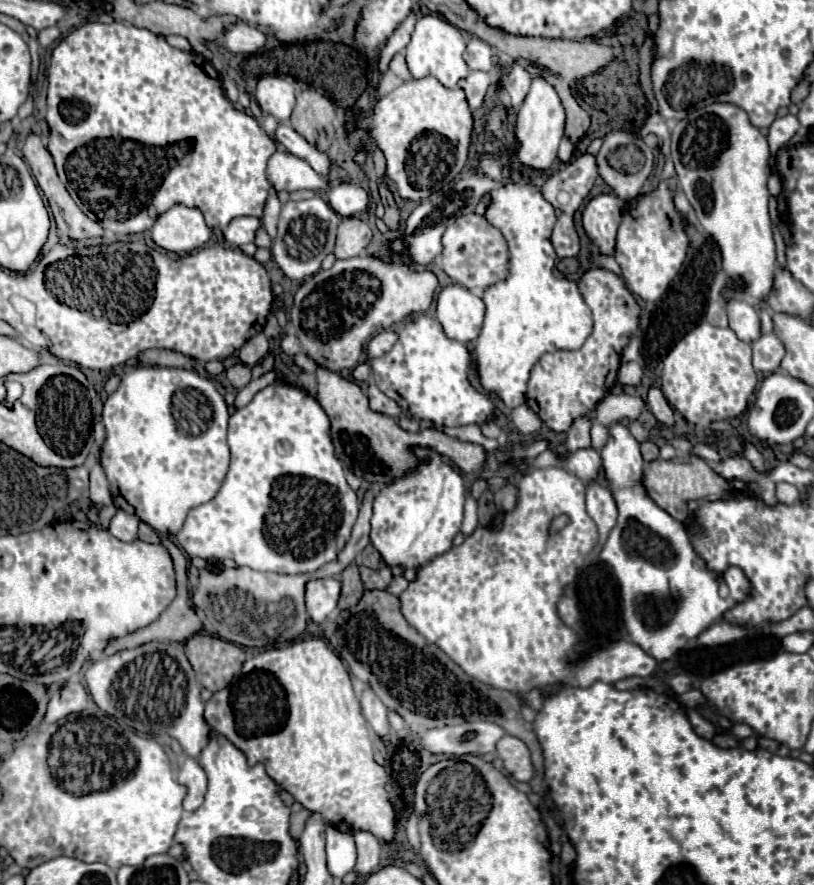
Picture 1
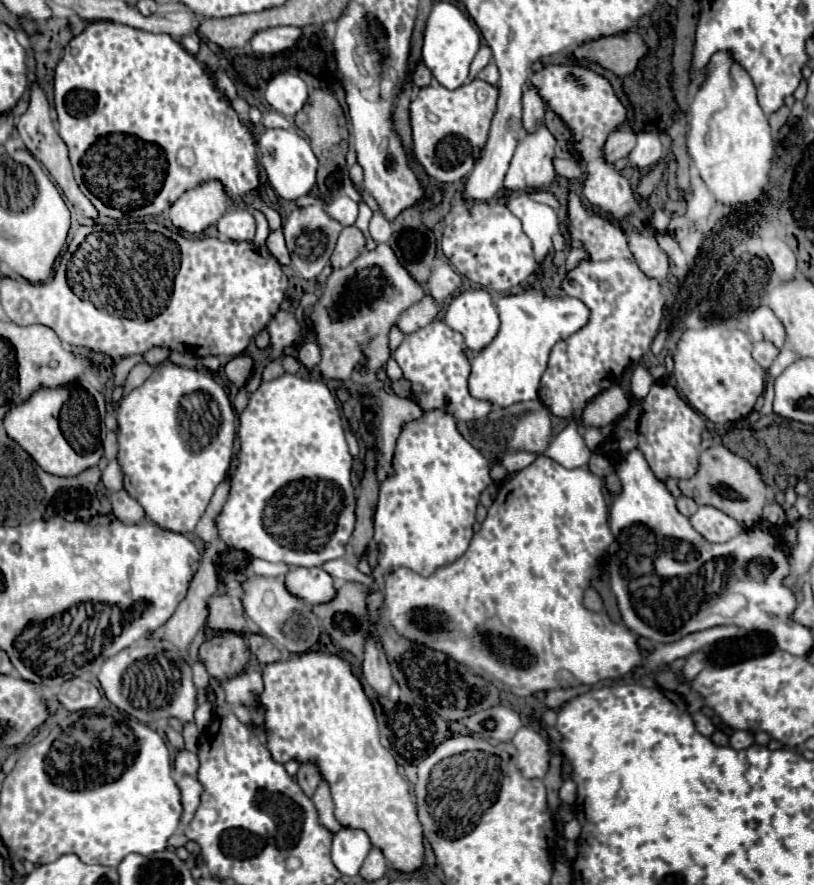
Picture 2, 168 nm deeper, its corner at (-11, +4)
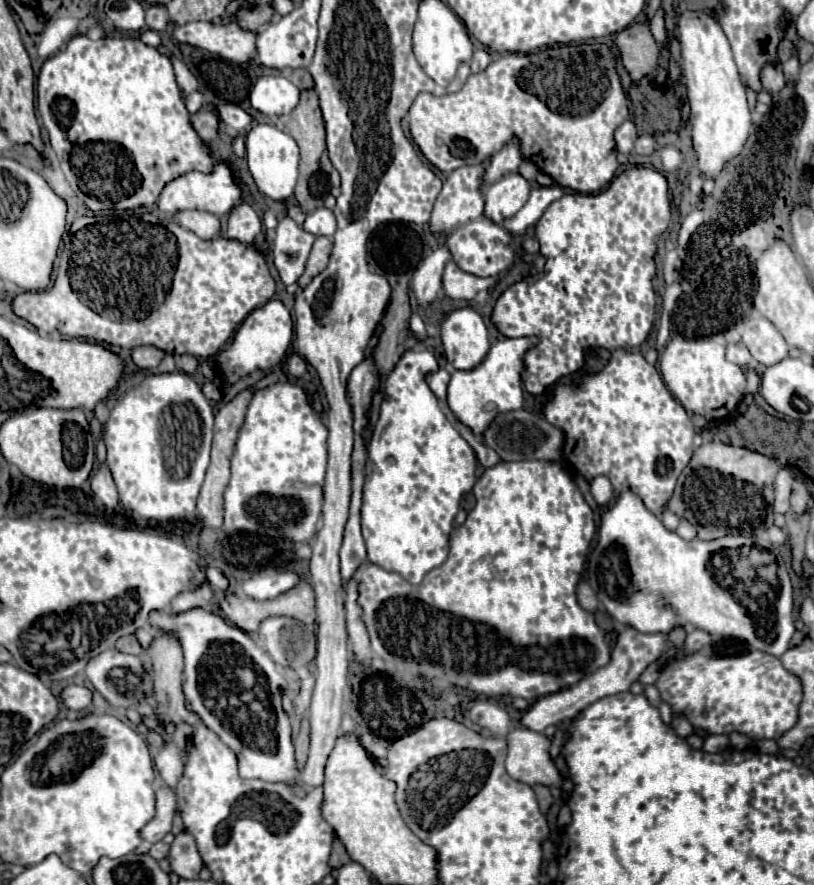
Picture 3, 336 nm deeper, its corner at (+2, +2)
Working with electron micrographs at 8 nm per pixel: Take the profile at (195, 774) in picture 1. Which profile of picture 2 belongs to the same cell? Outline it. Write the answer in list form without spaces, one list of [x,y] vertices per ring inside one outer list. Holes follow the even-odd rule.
[[[181,777],[177,781],[177,787],[181,791],[181,805],[183,805],[183,815],[181,815],[181,825],[189,825],[191,817],[195,815],[195,809],[199,807],[199,797],[203,787],[199,785],[199,781],[195,777]]]

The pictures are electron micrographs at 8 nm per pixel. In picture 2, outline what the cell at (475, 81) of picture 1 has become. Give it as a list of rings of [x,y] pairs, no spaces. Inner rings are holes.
[[[489,63],[477,77],[483,79],[483,81],[487,81],[487,83],[491,83],[491,85],[497,85],[499,83],[499,71],[497,71],[495,63]]]

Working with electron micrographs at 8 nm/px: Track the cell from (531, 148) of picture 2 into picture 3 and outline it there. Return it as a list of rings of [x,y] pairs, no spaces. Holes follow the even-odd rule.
[[[506,173],[502,179],[494,181],[486,189],[486,207],[484,215],[492,221],[502,221],[504,217],[512,217],[530,195],[530,183],[518,173]]]

